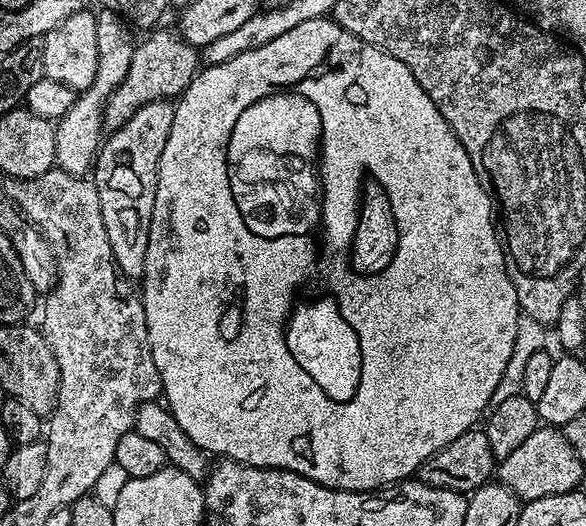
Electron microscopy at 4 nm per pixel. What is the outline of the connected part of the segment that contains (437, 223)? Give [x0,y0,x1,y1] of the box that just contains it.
[141,17,521,493]

